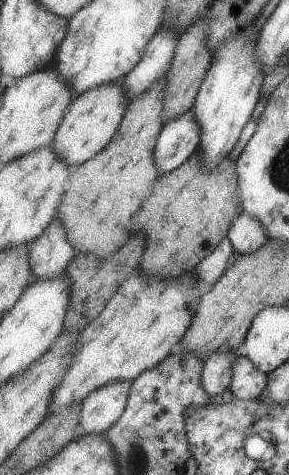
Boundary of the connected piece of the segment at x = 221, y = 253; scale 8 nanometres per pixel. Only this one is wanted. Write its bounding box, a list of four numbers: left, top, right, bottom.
[196,236,236,289]

